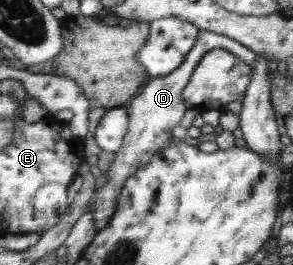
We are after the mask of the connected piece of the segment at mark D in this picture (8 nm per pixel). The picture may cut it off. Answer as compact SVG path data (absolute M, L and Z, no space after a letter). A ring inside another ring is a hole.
M201 29L201 35L199 35L197 45L189 53L189 57L183 62L183 65L167 76L155 77L149 80L144 86L143 91L129 103L128 108L129 113L131 113L131 121L129 132L123 143L124 147L117 152L117 160L107 172L108 183L99 189L96 194L95 206L97 207L95 207L95 222L97 222L97 228L100 231L111 224L111 220L119 208L119 199L127 181L144 166L153 162L153 159L162 150L169 148L176 141L175 136L173 136L173 128L185 118L187 109L189 109L189 103L187 104L189 100L184 97L184 91L189 87L193 79L193 74L195 74L197 66L201 64L201 60L211 50L215 49L227 49L250 65L254 64L258 56L252 49L243 46L243 44L237 42L237 39L231 36Z

